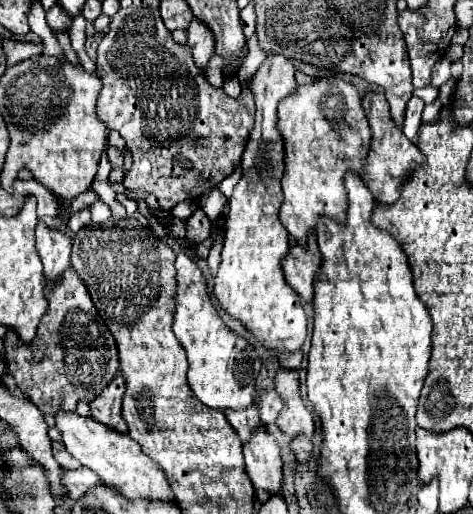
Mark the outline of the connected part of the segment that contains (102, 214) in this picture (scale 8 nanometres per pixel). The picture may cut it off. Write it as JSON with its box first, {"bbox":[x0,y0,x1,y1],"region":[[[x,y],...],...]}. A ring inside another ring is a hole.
{"bbox":[92,201,110,225],"region":[[[96,201],[94,205],[96,205],[96,207],[92,209],[92,223],[94,223],[94,225],[100,225],[100,223],[108,221],[108,217],[110,217],[110,207],[108,207],[104,201]]]}

